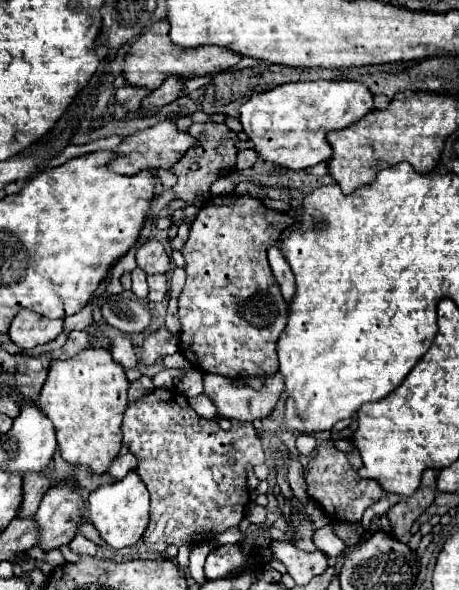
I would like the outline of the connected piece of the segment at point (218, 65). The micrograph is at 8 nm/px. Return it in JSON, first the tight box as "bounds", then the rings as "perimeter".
{"bounds":[123,18,241,90],"perimeter":[[[167,18],[155,22],[147,34],[143,34],[129,50],[127,58],[125,58],[125,70],[123,76],[127,78],[127,82],[131,86],[143,86],[149,90],[155,90],[157,86],[161,86],[161,82],[167,76],[181,76],[181,78],[191,78],[191,76],[205,76],[205,74],[219,74],[225,72],[233,66],[237,66],[237,62],[241,60],[239,54],[225,50],[221,46],[211,46],[211,48],[193,48],[193,50],[185,50],[181,46],[175,46],[169,40],[167,34]]]}

